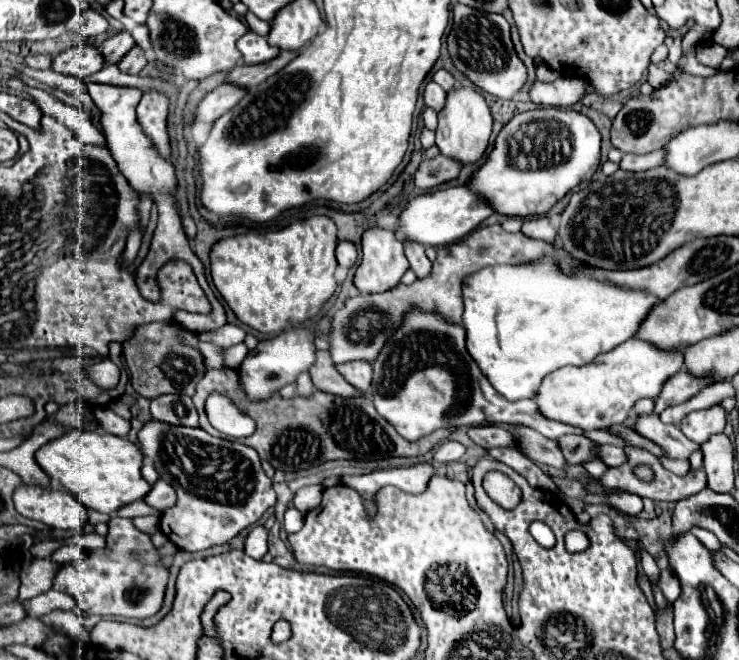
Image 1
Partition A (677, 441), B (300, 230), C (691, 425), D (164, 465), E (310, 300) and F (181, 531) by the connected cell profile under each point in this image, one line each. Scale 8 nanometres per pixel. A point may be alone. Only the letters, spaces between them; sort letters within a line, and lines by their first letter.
A
B E
C
D F

